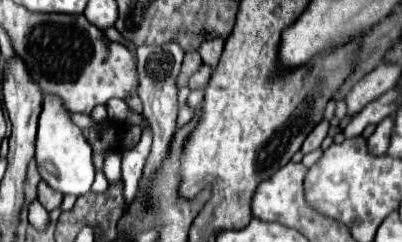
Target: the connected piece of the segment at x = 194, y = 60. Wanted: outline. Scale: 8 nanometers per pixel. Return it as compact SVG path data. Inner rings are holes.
M189 52L184 55L181 71L177 78L179 88L188 84L190 77L197 71L202 64L202 59L198 52Z

